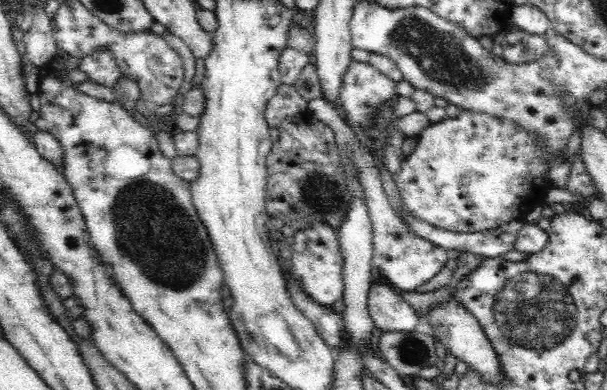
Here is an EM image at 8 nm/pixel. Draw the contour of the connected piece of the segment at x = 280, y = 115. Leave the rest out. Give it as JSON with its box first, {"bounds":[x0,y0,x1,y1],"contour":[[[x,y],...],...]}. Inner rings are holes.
{"bounds":[264,83,308,128],"contour":[[[281,83],[276,95],[266,103],[264,118],[270,128],[278,127],[284,118],[304,112],[307,109],[307,103],[308,101],[299,96],[293,85]]]}

